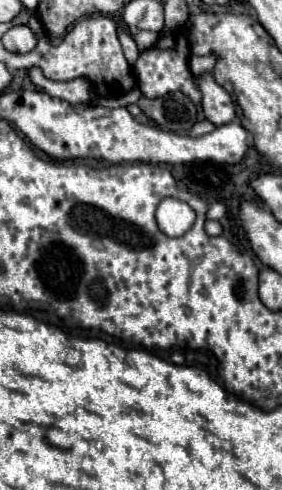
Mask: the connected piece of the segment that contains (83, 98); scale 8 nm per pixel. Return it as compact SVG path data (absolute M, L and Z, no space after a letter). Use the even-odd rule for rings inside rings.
M38 68L30 70L30 78L40 90L46 90L50 96L68 100L72 104L78 104L78 102L90 103L91 101L88 91L90 83L84 78L74 78L74 80L68 80L68 82L54 82L54 80L46 80Z

